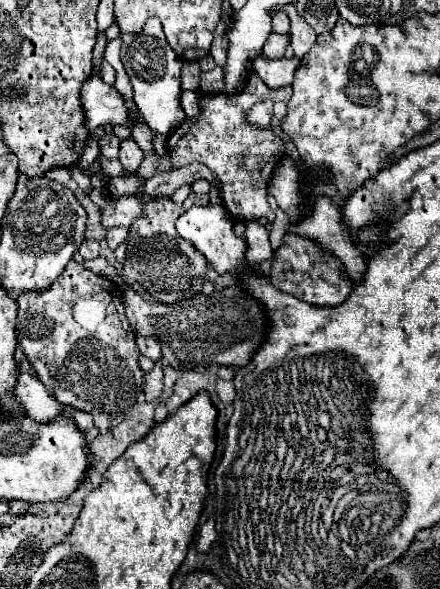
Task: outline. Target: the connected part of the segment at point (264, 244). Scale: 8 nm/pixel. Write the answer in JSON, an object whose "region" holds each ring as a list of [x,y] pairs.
{"region":[[[250,221],[246,223],[246,263],[250,263],[250,267],[260,265],[262,261],[268,261],[272,257],[272,247],[270,247],[270,239],[268,239],[268,231],[258,223],[258,221]]]}

